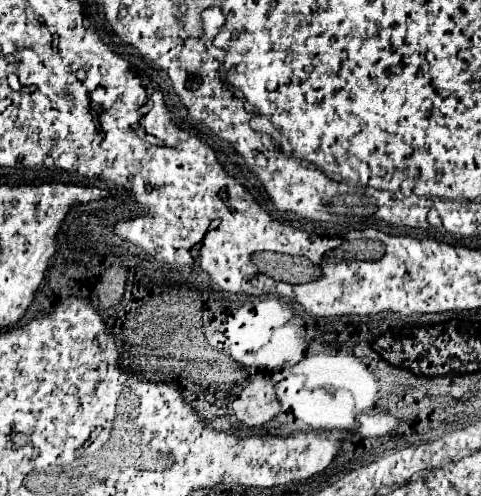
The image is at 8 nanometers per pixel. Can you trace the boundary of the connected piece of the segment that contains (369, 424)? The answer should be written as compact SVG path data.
M360 414L358 422L360 422L358 432L362 436L382 436L396 428L396 418L388 414Z

